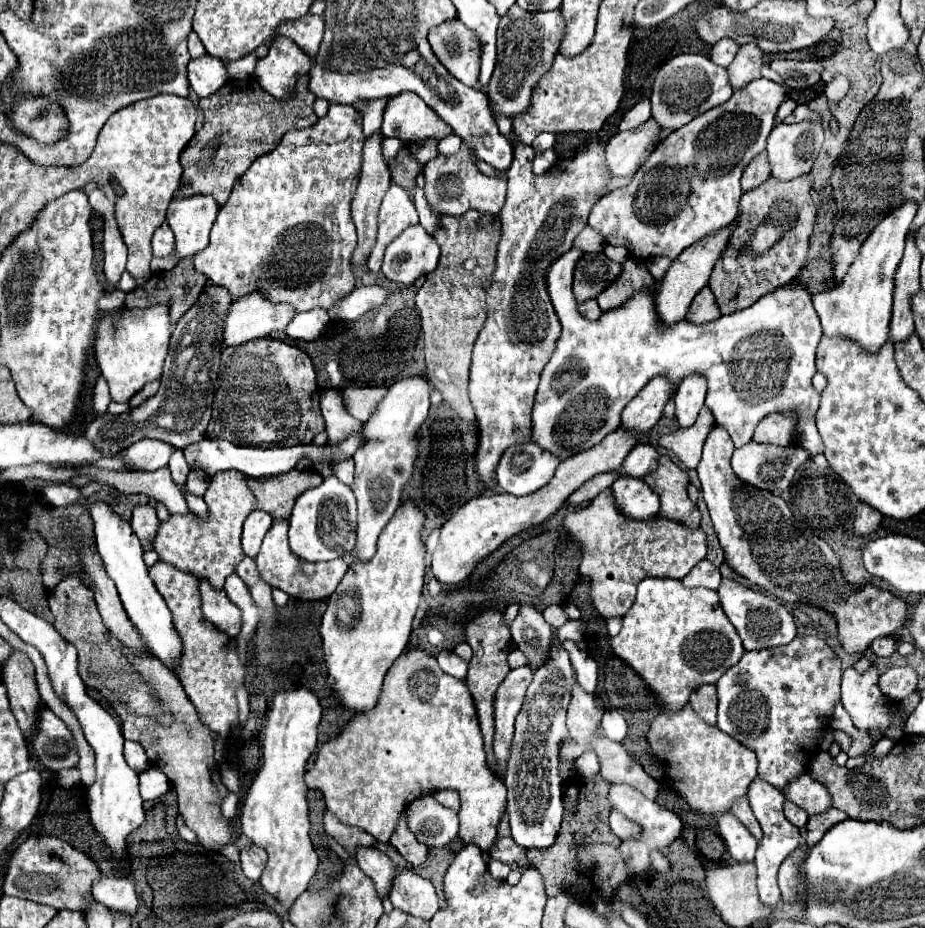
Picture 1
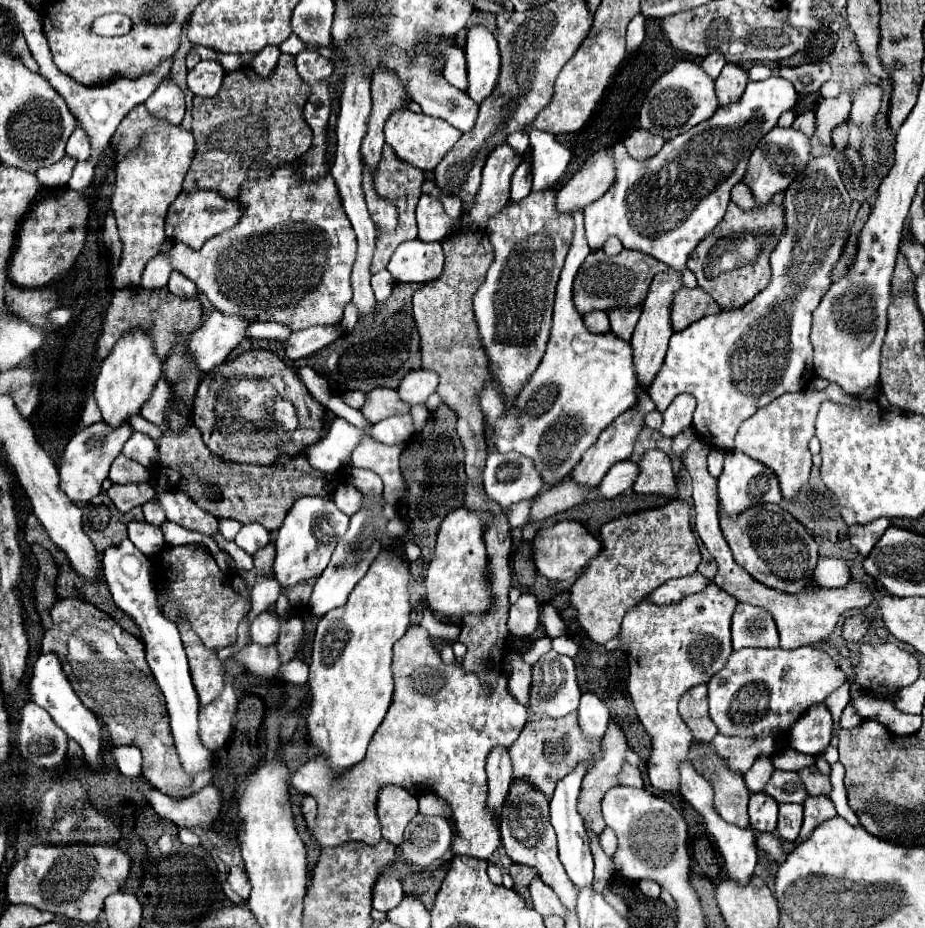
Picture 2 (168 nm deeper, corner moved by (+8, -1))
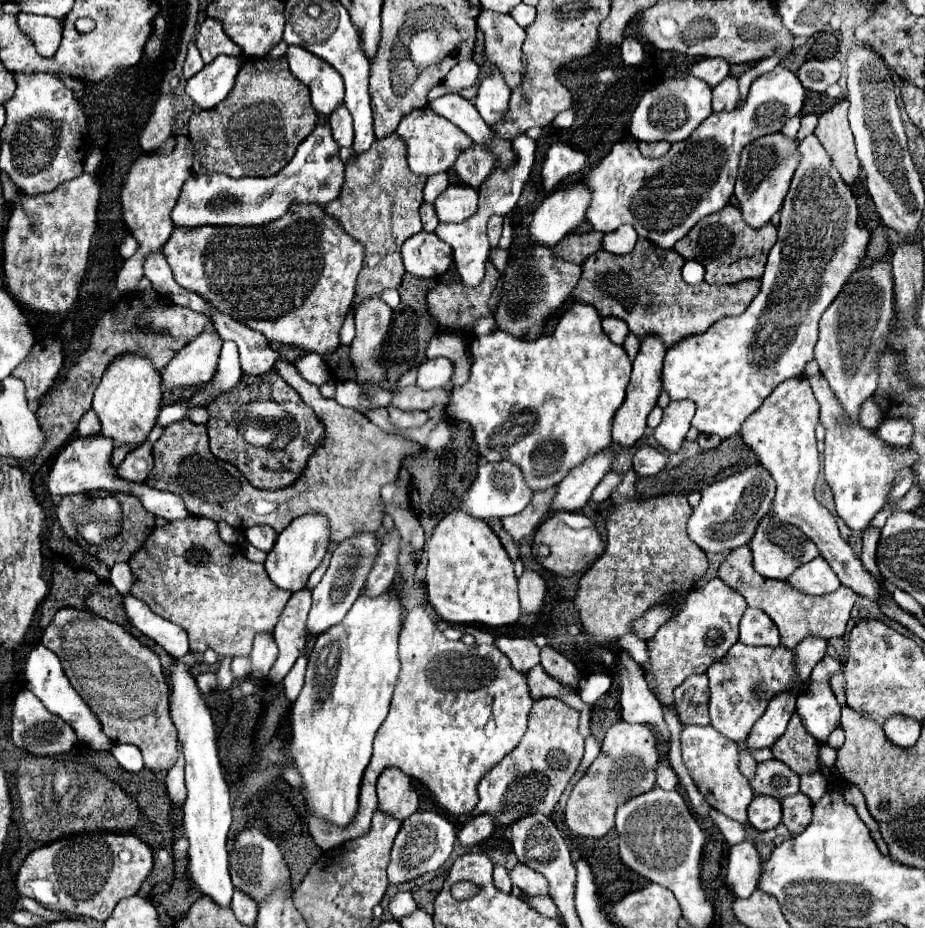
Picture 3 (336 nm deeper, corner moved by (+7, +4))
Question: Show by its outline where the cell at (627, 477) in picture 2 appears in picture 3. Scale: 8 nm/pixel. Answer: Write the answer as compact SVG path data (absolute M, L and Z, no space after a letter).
M608 472L600 484L594 488L592 492L592 502L604 502L610 498L610 494L616 490L616 484L620 484L622 480L622 474L616 474L616 472Z

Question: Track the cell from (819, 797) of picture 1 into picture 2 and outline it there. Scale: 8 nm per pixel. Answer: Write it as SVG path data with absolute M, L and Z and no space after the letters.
M777 769L769 781L769 785L763 789L767 795L771 795L777 803L799 803L807 799L807 789L797 773L793 771L781 771Z

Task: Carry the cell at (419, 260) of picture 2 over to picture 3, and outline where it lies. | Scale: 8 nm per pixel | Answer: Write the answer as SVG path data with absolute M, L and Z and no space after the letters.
M418 232L404 242L402 260L408 274L420 278L440 278L452 264L452 248L436 234Z

